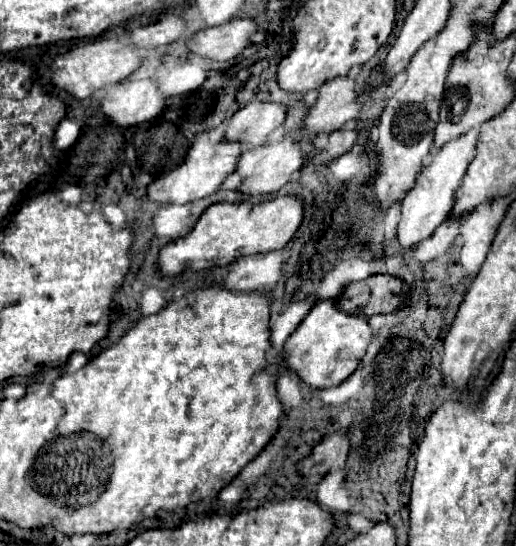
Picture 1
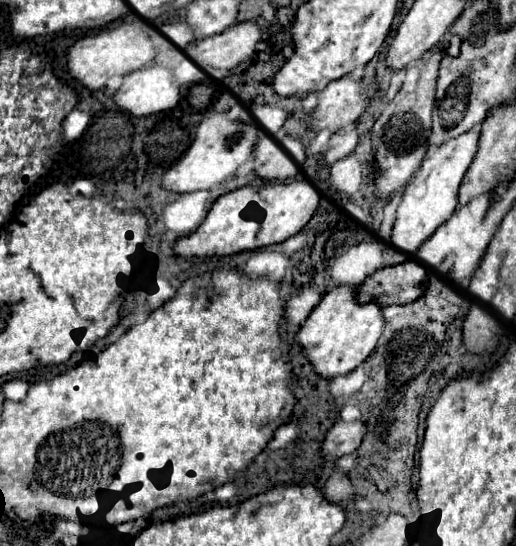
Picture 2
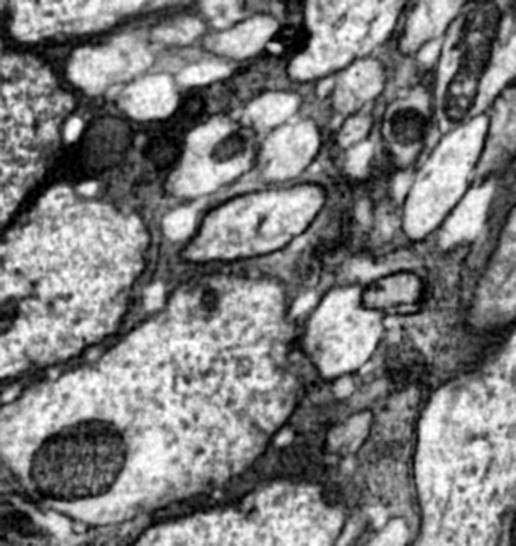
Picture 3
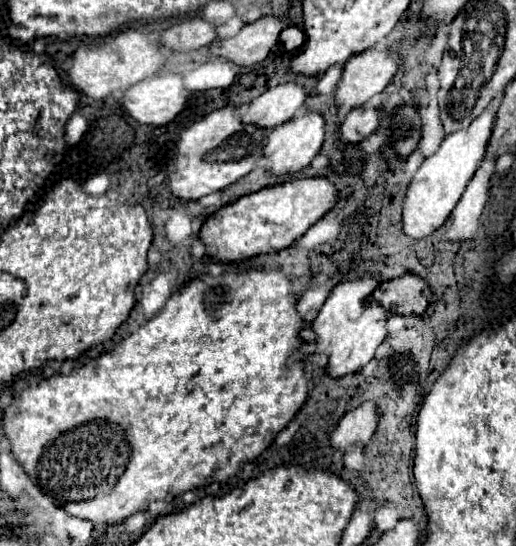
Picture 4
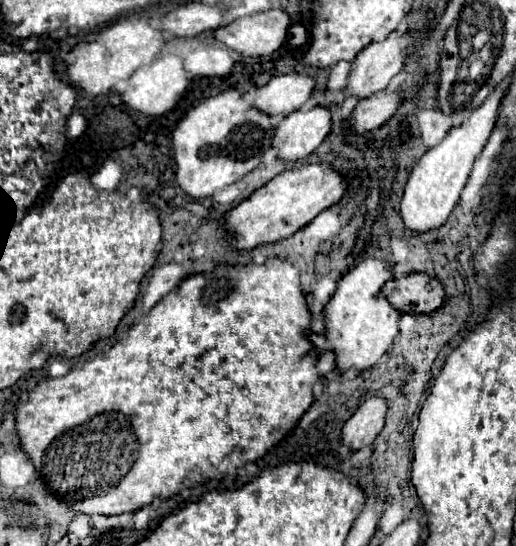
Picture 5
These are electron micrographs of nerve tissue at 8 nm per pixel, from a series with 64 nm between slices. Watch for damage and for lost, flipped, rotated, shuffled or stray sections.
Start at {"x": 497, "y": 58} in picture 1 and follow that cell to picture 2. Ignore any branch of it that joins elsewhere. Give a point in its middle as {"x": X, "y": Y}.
{"x": 485, "y": 76}

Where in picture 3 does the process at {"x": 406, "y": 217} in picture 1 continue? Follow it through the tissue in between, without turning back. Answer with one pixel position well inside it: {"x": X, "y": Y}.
{"x": 445, "y": 176}

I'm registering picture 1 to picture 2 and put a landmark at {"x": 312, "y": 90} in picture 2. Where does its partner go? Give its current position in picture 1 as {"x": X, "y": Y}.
{"x": 320, "y": 80}

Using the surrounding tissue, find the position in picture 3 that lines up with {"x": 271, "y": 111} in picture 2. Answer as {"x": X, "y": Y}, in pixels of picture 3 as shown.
{"x": 279, "y": 101}

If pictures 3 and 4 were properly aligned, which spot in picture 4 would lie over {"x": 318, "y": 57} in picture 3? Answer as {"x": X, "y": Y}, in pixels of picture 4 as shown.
{"x": 314, "y": 57}

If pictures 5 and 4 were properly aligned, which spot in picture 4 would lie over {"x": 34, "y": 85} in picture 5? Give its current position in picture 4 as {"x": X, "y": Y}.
{"x": 40, "y": 85}

